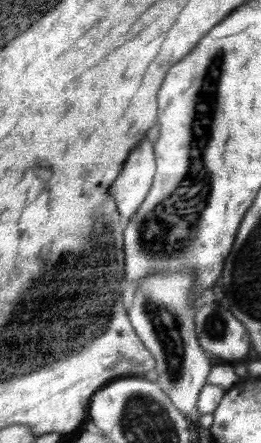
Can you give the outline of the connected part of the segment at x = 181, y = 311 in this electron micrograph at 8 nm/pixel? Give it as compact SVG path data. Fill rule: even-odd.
M169 273L169 275L151 275L137 285L133 307L129 309L131 325L155 359L158 384L169 396L173 405L187 418L190 425L198 421L200 413L197 398L201 388L206 384L211 370L210 358L199 345L194 326L194 315L198 306L191 305L189 289L193 277L187 273Z

